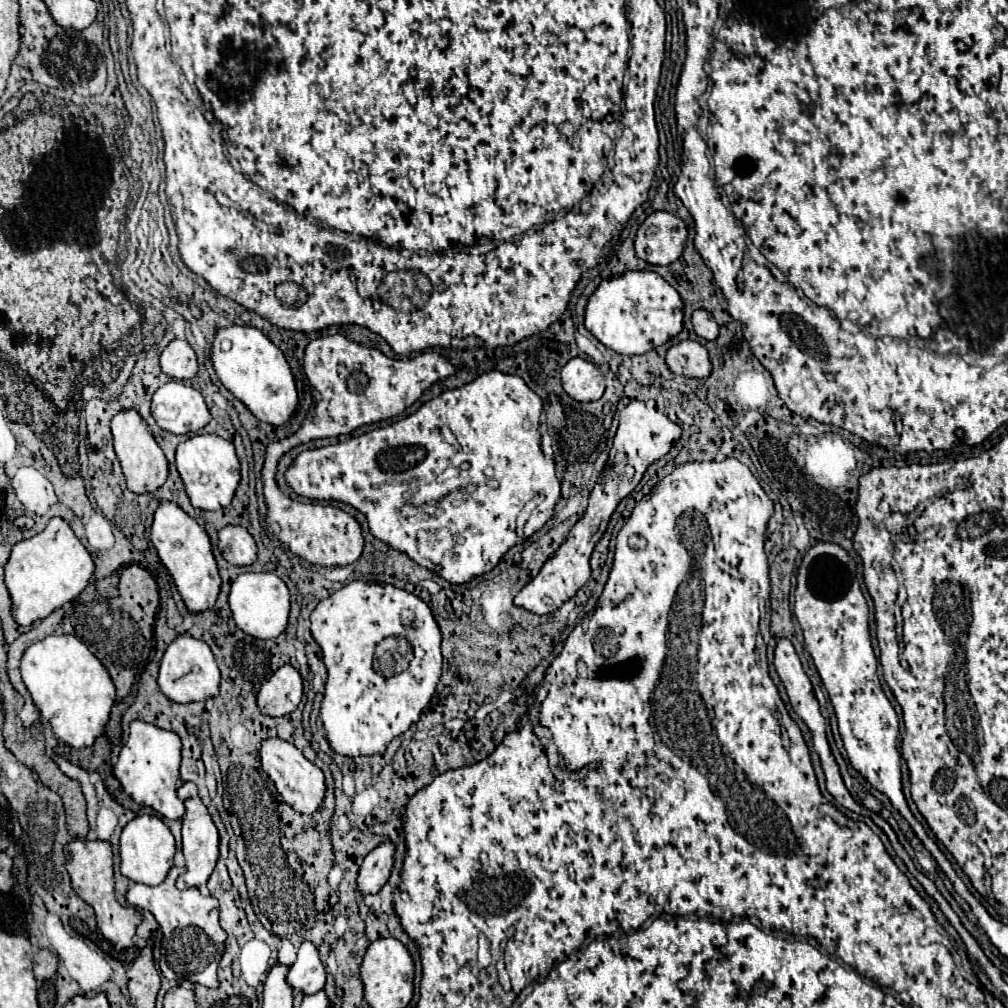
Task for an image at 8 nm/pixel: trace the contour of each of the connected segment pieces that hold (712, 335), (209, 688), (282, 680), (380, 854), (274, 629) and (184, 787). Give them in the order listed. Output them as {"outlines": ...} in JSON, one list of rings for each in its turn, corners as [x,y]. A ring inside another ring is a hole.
{"outlines":[[[[694,311],[692,323],[694,323],[694,331],[698,337],[702,337],[706,341],[716,341],[718,323],[712,319],[712,315],[708,315],[708,311]]],[[[178,635],[166,649],[160,661],[160,675],[158,685],[160,691],[172,699],[174,703],[192,703],[192,701],[206,701],[218,695],[220,683],[220,669],[210,651],[210,647],[190,635]]],[[[282,665],[258,691],[256,703],[260,713],[282,717],[292,713],[302,699],[302,677],[292,665]]],[[[392,843],[378,845],[370,855],[366,855],[364,863],[360,865],[356,889],[362,895],[378,893],[388,881],[392,865],[394,865],[394,845]]],[[[240,573],[232,583],[228,603],[236,625],[256,639],[274,639],[288,625],[290,591],[286,583],[274,573]]],[[[182,783],[176,793],[184,805],[186,813],[182,817],[182,853],[186,859],[186,871],[182,873],[182,881],[186,887],[200,887],[212,875],[218,861],[218,829],[206,809],[206,805],[198,797],[198,789],[194,783]]]]}

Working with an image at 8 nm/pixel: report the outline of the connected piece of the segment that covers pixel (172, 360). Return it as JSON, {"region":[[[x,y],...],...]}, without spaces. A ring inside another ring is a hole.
{"region":[[[174,339],[162,351],[162,355],[160,355],[160,367],[162,367],[162,373],[166,373],[168,377],[172,377],[176,381],[192,379],[196,375],[196,371],[198,371],[196,353],[188,345],[188,341]]]}

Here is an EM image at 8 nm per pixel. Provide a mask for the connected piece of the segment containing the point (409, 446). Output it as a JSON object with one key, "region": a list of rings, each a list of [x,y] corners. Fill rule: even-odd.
{"region":[[[490,371],[460,389],[444,391],[396,423],[336,445],[298,453],[284,477],[294,493],[302,497],[352,505],[366,515],[376,539],[406,553],[412,561],[434,571],[448,583],[470,583],[474,577],[492,571],[504,553],[518,543],[514,531],[516,515],[526,501],[534,495],[542,495],[542,501],[524,525],[524,537],[530,537],[552,517],[554,505],[560,499],[560,481],[554,471],[554,461],[546,461],[540,451],[540,413],[540,397],[530,391],[518,375]],[[462,463],[468,463],[468,469],[462,471],[458,479],[436,481],[446,467],[460,467]]]}

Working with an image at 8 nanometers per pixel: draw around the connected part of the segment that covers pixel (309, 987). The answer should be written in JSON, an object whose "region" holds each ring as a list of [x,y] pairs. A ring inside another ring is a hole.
{"region":[[[304,941],[298,949],[298,959],[292,965],[292,969],[286,975],[288,985],[292,987],[292,991],[302,993],[302,995],[314,995],[316,991],[320,991],[326,983],[326,971],[324,965],[320,963],[318,957],[318,949],[310,943]]]}

